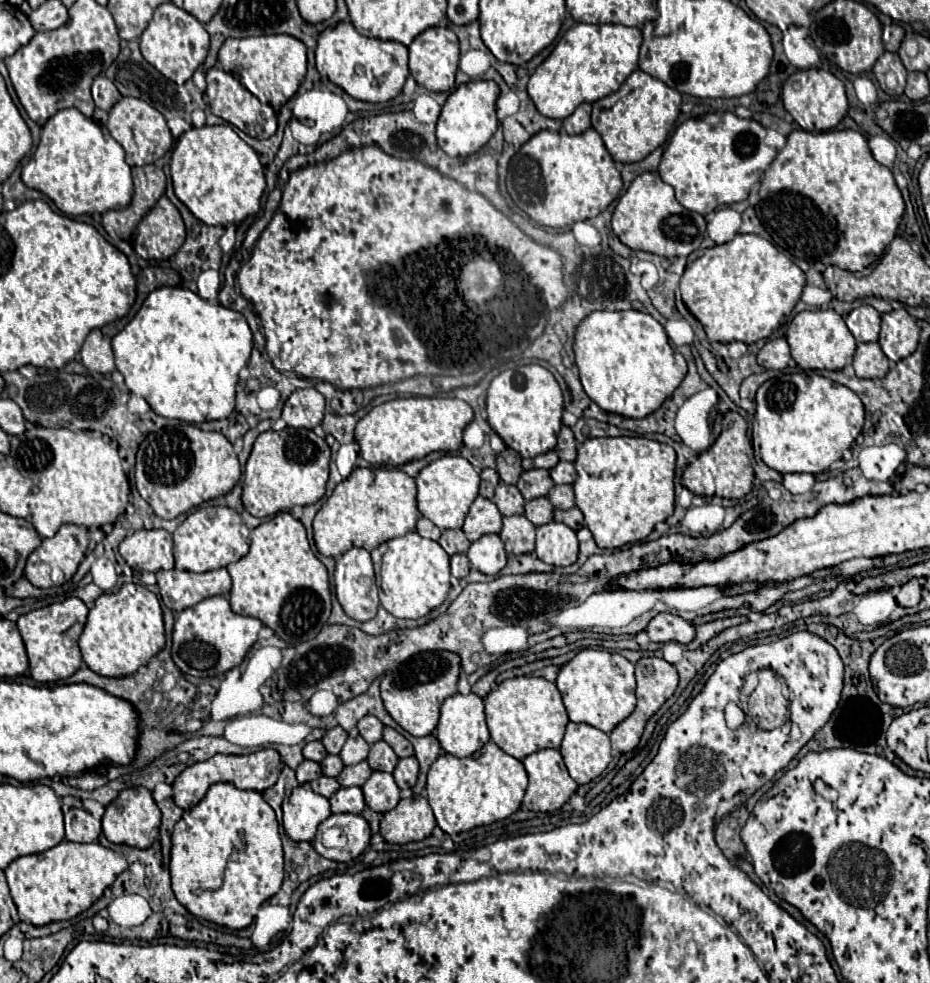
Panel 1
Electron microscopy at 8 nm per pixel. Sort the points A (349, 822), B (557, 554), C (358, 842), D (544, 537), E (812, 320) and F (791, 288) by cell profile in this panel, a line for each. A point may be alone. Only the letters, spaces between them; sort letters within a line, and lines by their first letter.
A C
B D
E
F

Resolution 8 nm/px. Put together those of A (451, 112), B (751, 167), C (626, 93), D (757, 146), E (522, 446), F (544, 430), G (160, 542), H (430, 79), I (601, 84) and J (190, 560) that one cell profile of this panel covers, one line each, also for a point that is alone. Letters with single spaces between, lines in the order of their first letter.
A
B D
C
E F
G
H
I
J

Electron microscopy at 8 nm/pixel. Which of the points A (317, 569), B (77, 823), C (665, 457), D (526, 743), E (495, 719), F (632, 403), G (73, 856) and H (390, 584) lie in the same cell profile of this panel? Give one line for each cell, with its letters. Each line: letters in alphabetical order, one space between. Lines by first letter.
A
B
C
D E
F
G
H

